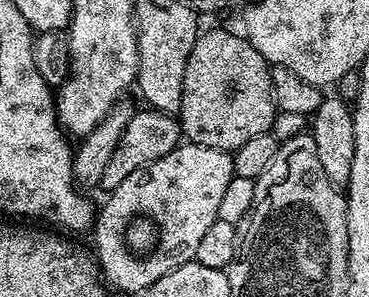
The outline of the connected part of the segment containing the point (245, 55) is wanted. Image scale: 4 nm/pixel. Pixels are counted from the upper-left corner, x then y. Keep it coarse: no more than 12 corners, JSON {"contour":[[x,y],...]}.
{"contour":[[227,29],[200,32],[177,116],[190,144],[272,132],[271,66]]}

